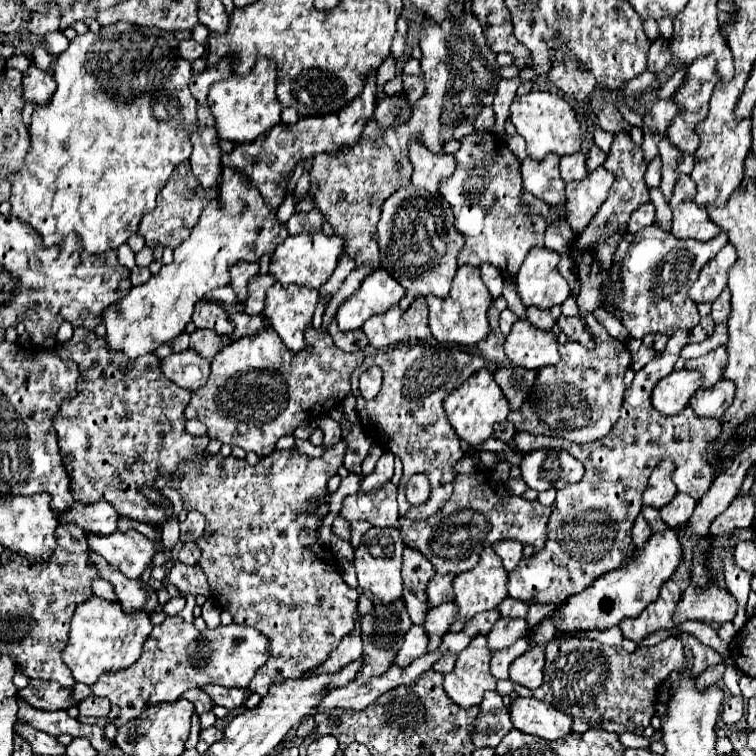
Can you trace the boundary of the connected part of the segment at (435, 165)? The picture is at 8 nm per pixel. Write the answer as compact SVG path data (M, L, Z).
M411 142L409 144L409 158L413 162L413 186L425 188L431 194L439 194L439 184L443 178L449 178L453 174L457 162L453 154L443 154L435 156L431 154L423 144Z

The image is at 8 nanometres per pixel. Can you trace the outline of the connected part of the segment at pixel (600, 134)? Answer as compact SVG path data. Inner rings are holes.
M595 126L595 132L593 132L593 136L595 136L595 144L597 144L601 150L609 152L609 148L611 148L611 142L613 142L613 134L609 134L609 132L601 130L599 126Z

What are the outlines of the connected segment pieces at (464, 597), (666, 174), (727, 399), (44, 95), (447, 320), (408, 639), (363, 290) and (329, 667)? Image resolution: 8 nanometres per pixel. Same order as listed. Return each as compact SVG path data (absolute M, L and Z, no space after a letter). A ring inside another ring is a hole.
M485 548L481 552L481 560L479 560L479 564L473 570L455 576L453 590L455 590L455 604L457 604L459 610L457 610L457 618L455 618L453 626L449 626L451 632L461 630L461 626L471 616L475 616L477 612L493 610L493 608L497 608L507 598L507 572L505 572L501 560L497 558L497 554L493 552L493 548Z
M663 138L659 142L659 156L663 160L659 190L663 192L665 200L669 202L669 198L673 196L673 186L675 186L677 178L681 174L689 174L693 170L695 160L693 160L693 154L685 154L681 150L675 150L667 138Z
M727 378L719 380L713 388L697 390L697 394L691 398L691 408L697 416L709 416L709 418L721 418L729 404L733 402L735 386Z
M33 62L23 74L23 100L33 100L35 104L45 104L55 92L55 78L51 72L43 72Z
M459 266L453 286L447 298L437 298L437 296L427 296L427 306L429 306L429 328L431 334L437 342L455 342L461 346L475 346L489 334L489 322L487 322L487 312L493 302L491 294L487 292L481 272L475 266Z
M413 624L413 626L409 628L409 634L405 634L403 646L401 646L401 650L397 652L397 658L393 660L393 664L403 668L403 666L411 664L415 658L423 656L425 652L427 652L427 634L425 634L423 626Z
M379 268L369 274L361 282L359 290L339 306L335 320L341 330L357 330L373 314L383 314L391 306L399 304L403 296L405 290L397 286L397 280L393 280L387 270Z
M355 630L349 636L345 636L341 640L341 644L329 654L329 658L321 666L317 666L313 672L335 672L335 670L343 668L345 664L357 660L361 656L361 650L363 650L361 630Z

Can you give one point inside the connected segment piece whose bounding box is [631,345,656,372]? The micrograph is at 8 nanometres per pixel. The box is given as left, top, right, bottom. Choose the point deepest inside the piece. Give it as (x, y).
(644, 355)

